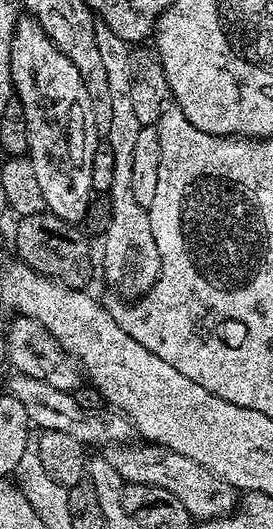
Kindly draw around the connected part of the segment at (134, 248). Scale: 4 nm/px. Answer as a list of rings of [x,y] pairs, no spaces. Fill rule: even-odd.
[[[96,22],[95,32],[97,33],[97,50],[101,52],[101,62],[105,65],[105,73],[109,73],[109,93],[113,96],[113,118],[109,121],[109,133],[105,137],[105,141],[109,145],[109,149],[113,149],[113,185],[109,192],[109,198],[111,198],[111,220],[107,223],[107,232],[103,235],[103,275],[107,278],[107,283],[116,291],[119,295],[124,295],[125,298],[131,299],[127,301],[138,300],[139,296],[144,295],[146,291],[157,281],[157,277],[161,273],[161,257],[157,253],[157,241],[153,241],[153,229],[151,228],[151,217],[148,208],[137,205],[137,197],[133,197],[133,148],[137,142],[137,133],[141,133],[143,126],[141,121],[137,121],[133,110],[133,104],[129,97],[129,61],[133,54],[132,48],[121,37],[117,37],[117,33],[113,33],[113,29],[109,29],[109,25],[105,25],[101,22]]]

